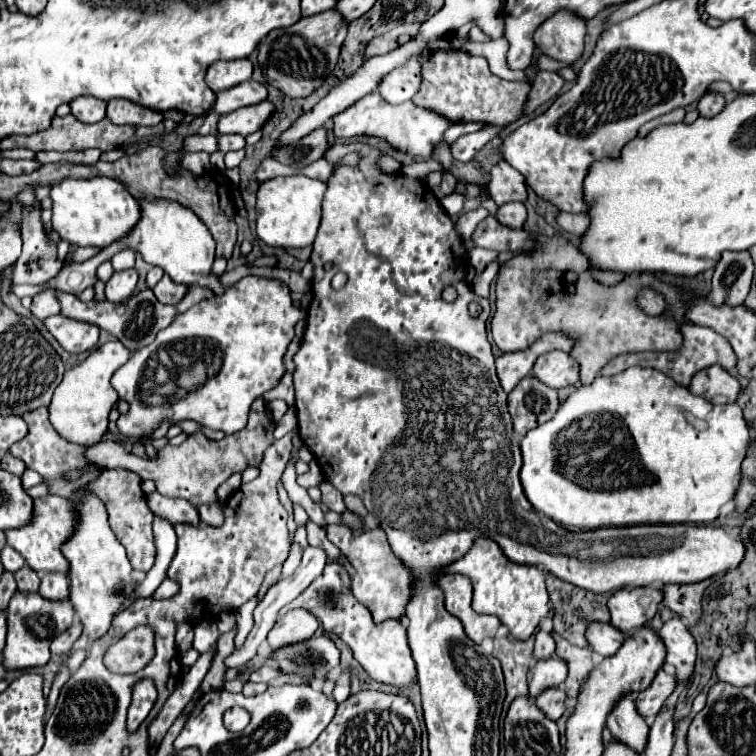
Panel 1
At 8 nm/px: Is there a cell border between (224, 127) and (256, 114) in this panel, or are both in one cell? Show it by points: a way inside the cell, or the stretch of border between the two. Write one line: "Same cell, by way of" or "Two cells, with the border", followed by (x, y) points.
Same cell, by way of (253, 115)

